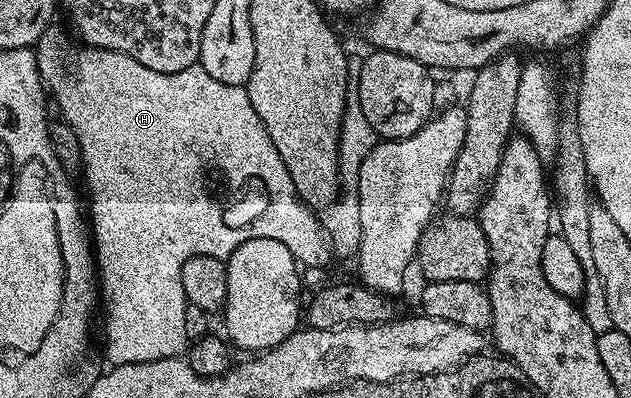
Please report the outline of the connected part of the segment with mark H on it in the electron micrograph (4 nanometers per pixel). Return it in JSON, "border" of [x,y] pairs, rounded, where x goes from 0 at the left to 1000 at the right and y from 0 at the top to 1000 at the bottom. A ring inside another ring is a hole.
{"border":[[[87,65],[74,70],[71,85],[65,85],[62,108],[54,113],[52,128],[73,229],[84,244],[90,269],[100,279],[100,296],[109,307],[109,317],[116,317],[128,367],[132,389],[128,432],[130,440],[138,440],[138,467],[144,477],[141,563],[147,575],[147,633],[154,693],[160,706],[160,764],[170,771],[170,894],[176,902],[177,917],[249,910],[255,899],[288,897],[298,882],[300,847],[293,829],[293,779],[300,761],[300,739],[290,716],[290,671],[303,643],[358,648],[369,638],[369,628],[376,628],[376,618],[382,618],[382,608],[395,608],[395,598],[433,598],[439,608],[452,608],[452,618],[458,618],[458,628],[480,673],[518,673],[523,666],[523,653],[528,653],[525,601],[512,575],[512,555],[475,503],[468,482],[464,447],[458,447],[458,427],[452,427],[452,407],[445,407],[445,387],[439,387],[439,367],[433,367],[426,327],[420,327],[414,296],[407,296],[407,276],[401,276],[401,256],[395,256],[395,236],[387,214],[363,216],[357,206],[347,206],[344,196],[338,196],[338,186],[314,166],[279,181],[236,176],[236,166],[223,166],[223,156],[198,136],[174,131],[165,121],[139,118],[132,126],[138,131],[111,136],[90,70]],[[398,452],[412,452],[417,460],[423,515],[418,518],[412,543],[404,543],[387,563],[365,563],[360,543],[372,533],[372,492],[395,480]]]}

